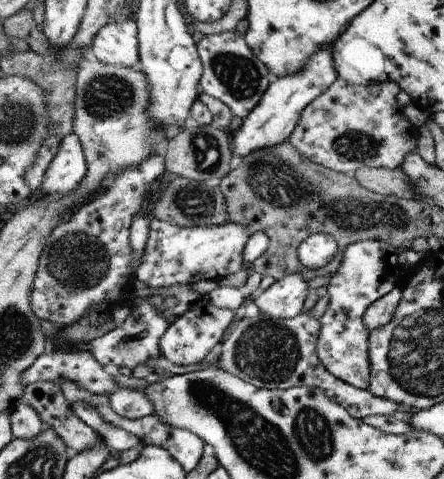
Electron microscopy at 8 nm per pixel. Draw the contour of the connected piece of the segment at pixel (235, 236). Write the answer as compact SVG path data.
M152 218L142 261L135 277L149 288L193 284L199 280L224 279L243 268L243 248L250 234L243 224L228 220L223 226L182 227Z

